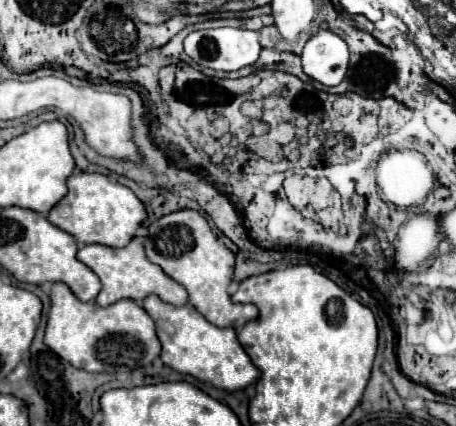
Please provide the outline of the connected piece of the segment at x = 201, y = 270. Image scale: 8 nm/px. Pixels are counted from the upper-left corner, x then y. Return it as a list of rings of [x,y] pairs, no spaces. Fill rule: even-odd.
[[[179,210],[167,214],[149,226],[145,238],[147,258],[161,266],[167,276],[187,288],[189,302],[215,326],[243,328],[249,320],[257,318],[257,306],[235,304],[229,296],[229,284],[233,280],[235,252],[231,252],[209,228],[207,220],[195,210]]]

